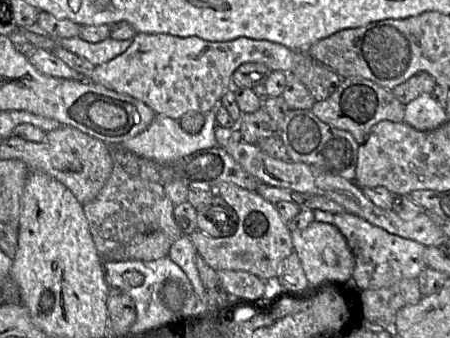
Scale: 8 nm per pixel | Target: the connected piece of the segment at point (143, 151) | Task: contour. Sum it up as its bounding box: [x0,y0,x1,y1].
[121,100,221,164]

